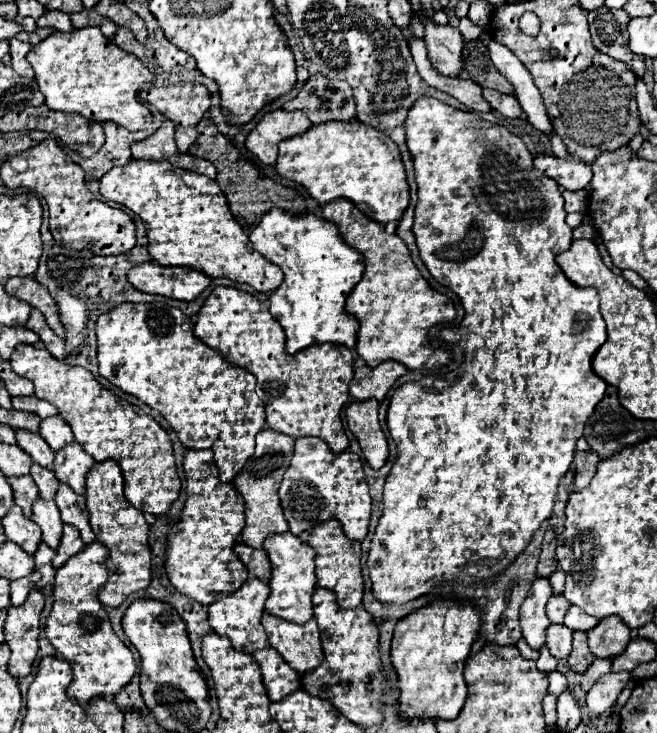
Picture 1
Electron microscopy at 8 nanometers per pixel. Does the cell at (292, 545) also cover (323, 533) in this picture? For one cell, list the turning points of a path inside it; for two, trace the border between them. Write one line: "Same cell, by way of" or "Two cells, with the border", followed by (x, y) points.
Two cells, with the border (299, 536), (302, 542), (305, 542), (306, 544), (308, 544), (308, 546), (311, 546), (315, 550), (315, 573), (317, 576), (317, 587)

